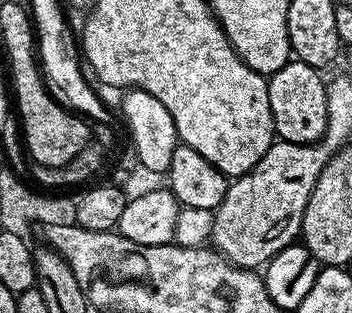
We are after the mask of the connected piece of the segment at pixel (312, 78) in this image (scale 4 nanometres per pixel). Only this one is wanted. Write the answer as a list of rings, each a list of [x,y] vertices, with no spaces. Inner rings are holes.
[[[291,59],[277,73],[267,78],[270,111],[275,136],[282,141],[310,145],[320,140],[326,131],[328,91],[325,78],[306,63]]]

